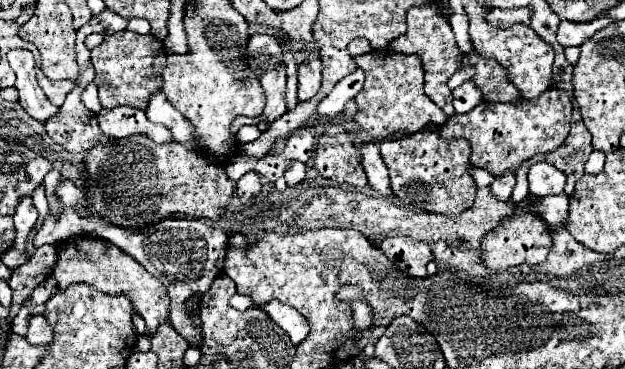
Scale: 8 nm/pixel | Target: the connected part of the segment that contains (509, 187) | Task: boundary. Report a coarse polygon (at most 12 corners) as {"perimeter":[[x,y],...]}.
{"perimeter":[[515,172],[497,176],[489,186],[499,200],[509,200],[515,188]]}

